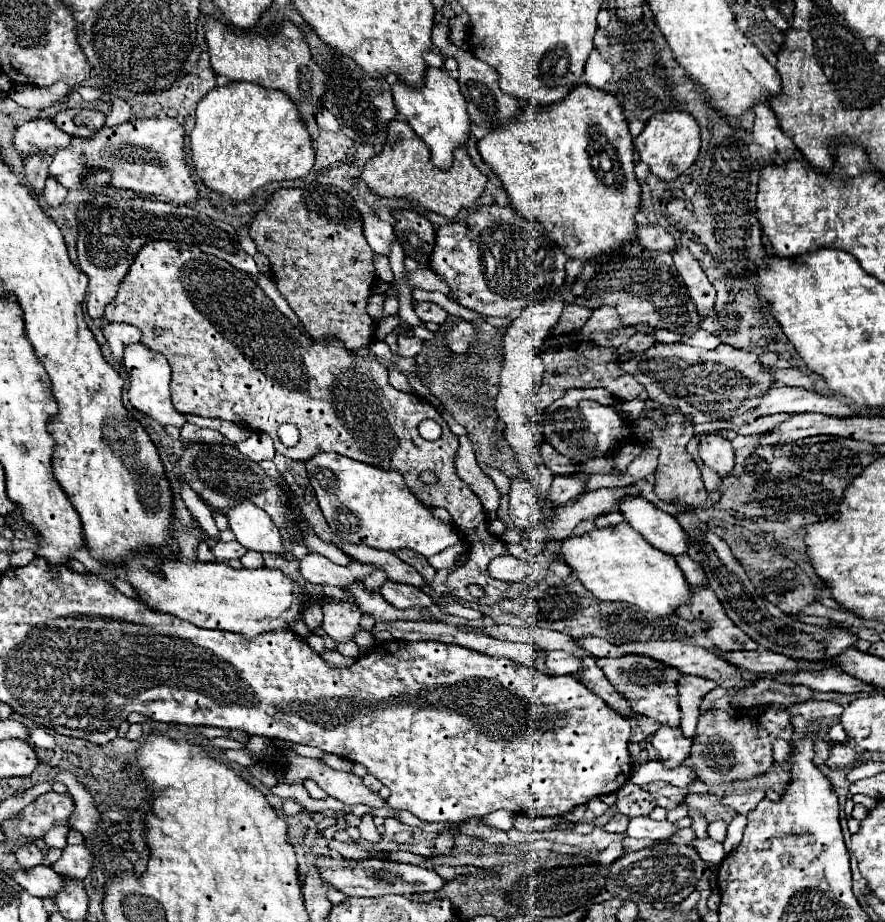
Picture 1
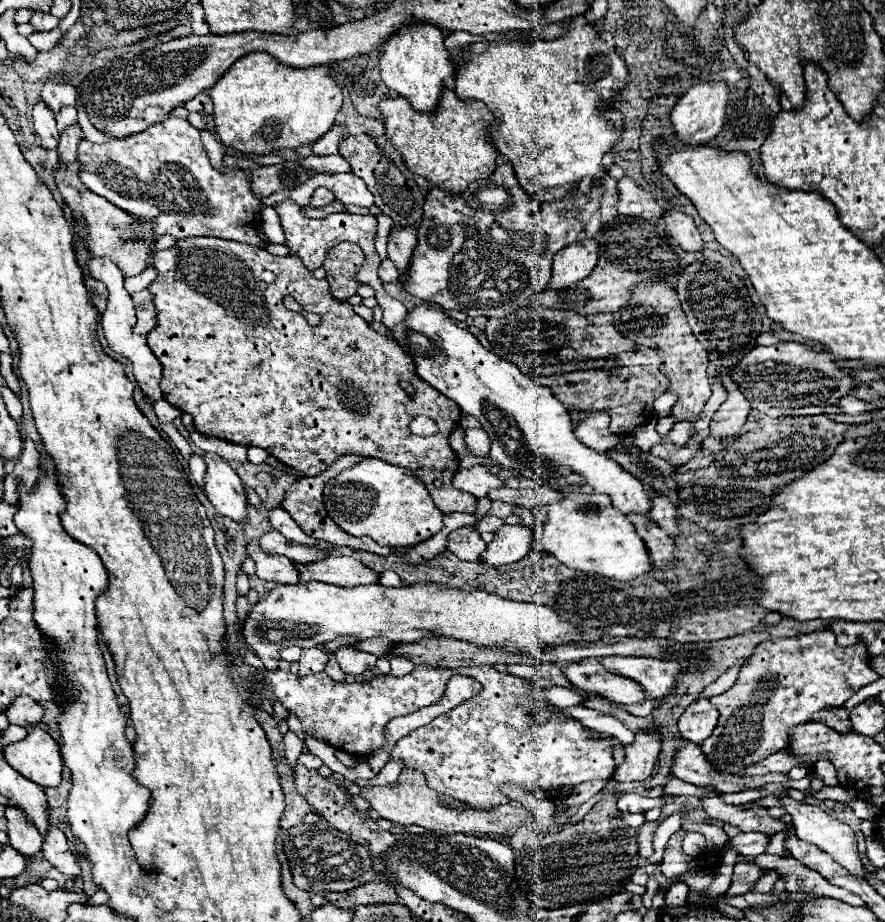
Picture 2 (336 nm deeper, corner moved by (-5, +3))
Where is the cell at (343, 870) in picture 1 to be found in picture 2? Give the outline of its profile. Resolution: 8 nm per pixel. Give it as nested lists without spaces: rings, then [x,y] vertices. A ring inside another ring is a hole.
[[[324,819],[316,825],[300,823],[292,827],[292,839],[284,843],[284,851],[290,859],[296,887],[310,893],[312,891],[318,891],[318,893],[350,891],[358,885],[364,885],[382,877],[380,871],[372,867],[370,851],[364,845],[352,841],[350,835],[334,829]]]

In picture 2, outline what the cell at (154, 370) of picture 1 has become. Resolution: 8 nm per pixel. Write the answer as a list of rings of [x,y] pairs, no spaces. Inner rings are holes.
[[[74,225],[74,227],[76,227],[76,245],[78,245],[78,251],[80,251],[80,257],[78,257],[80,267],[90,271],[96,279],[104,281],[106,287],[108,287],[108,309],[102,313],[102,321],[100,321],[102,329],[104,329],[104,335],[106,335],[106,341],[116,353],[120,353],[120,355],[124,355],[132,361],[134,377],[136,377],[144,397],[150,399],[150,401],[158,401],[162,397],[162,391],[160,391],[162,365],[156,359],[156,355],[152,353],[152,349],[148,347],[146,337],[132,333],[132,325],[136,323],[136,311],[134,311],[134,303],[132,303],[130,293],[124,289],[124,277],[120,275],[120,269],[110,259],[92,259],[92,257],[88,257],[88,251],[86,251],[82,239],[78,237],[80,235],[80,225]]]

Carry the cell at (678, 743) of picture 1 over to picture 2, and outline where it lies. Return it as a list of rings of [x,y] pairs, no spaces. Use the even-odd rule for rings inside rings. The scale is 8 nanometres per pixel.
[[[700,697],[680,715],[678,731],[686,741],[700,745],[712,733],[712,727],[716,727],[716,719],[718,711],[708,703],[706,697]]]

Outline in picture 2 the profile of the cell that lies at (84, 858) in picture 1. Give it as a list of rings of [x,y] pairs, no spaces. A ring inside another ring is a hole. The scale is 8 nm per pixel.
[[[52,825],[52,831],[48,831],[48,839],[44,839],[42,845],[44,857],[66,877],[80,877],[81,868],[76,863],[76,857],[68,849],[66,835]]]

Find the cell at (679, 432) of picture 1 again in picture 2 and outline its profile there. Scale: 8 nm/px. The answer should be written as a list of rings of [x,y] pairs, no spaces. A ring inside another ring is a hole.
[[[658,281],[636,287],[636,291],[632,293],[632,303],[624,307],[624,311],[614,315],[614,325],[626,339],[658,351],[662,359],[660,371],[670,379],[668,391],[678,397],[672,407],[672,417],[678,421],[696,419],[710,397],[710,379],[706,373],[708,351],[692,335],[686,317],[680,309],[680,299],[676,291]]]

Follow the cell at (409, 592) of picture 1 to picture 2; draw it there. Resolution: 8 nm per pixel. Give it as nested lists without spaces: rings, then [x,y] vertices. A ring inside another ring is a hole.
[[[328,555],[328,559],[314,561],[308,565],[298,565],[300,581],[322,581],[342,587],[358,587],[368,583],[378,583],[378,573],[370,571],[354,557]]]

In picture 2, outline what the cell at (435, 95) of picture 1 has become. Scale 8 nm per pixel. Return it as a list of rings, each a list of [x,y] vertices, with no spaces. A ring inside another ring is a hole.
[[[408,25],[392,35],[392,39],[388,39],[380,51],[380,75],[390,91],[406,97],[420,113],[436,111],[444,83],[450,81],[450,77],[454,79],[458,69],[444,47],[444,33],[434,25]]]

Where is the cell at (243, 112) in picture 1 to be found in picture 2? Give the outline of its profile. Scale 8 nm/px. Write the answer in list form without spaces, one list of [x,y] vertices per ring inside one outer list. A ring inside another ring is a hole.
[[[246,55],[208,93],[214,103],[218,141],[226,149],[244,151],[246,155],[270,155],[282,149],[296,151],[302,145],[312,145],[330,131],[342,107],[342,89],[330,75],[328,67],[306,67],[304,71],[296,71],[292,67],[280,67],[280,63],[276,63],[276,59],[268,59],[268,55]]]

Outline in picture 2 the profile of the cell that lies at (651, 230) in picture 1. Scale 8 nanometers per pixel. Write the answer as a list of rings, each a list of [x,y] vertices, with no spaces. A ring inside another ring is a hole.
[[[624,177],[618,183],[618,193],[620,193],[620,199],[618,199],[618,213],[620,215],[642,217],[650,223],[656,223],[666,213],[650,193],[646,193],[642,187],[638,187],[628,177]]]

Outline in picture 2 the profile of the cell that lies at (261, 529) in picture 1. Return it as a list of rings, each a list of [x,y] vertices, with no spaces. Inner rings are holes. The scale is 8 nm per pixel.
[[[206,453],[204,461],[208,465],[206,487],[204,487],[208,501],[216,507],[220,515],[234,519],[236,523],[246,523],[248,499],[246,499],[246,491],[238,473],[222,457],[214,453]]]

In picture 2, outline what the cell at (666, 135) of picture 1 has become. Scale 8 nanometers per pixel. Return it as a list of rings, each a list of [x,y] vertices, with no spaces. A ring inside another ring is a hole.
[[[700,83],[700,85],[692,85],[674,105],[672,113],[670,113],[670,121],[672,121],[672,129],[678,137],[678,141],[682,141],[684,145],[704,145],[710,139],[714,139],[724,121],[726,121],[726,99],[728,99],[728,87],[726,83]]]

